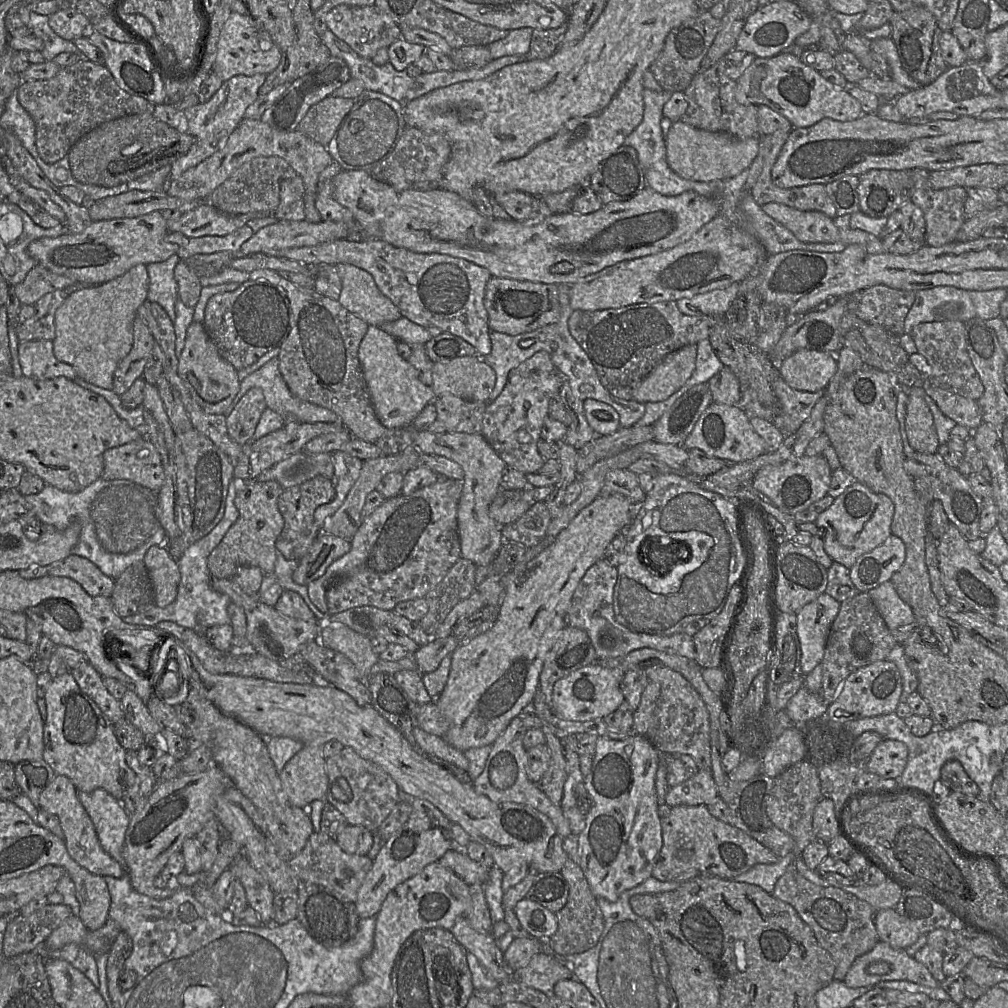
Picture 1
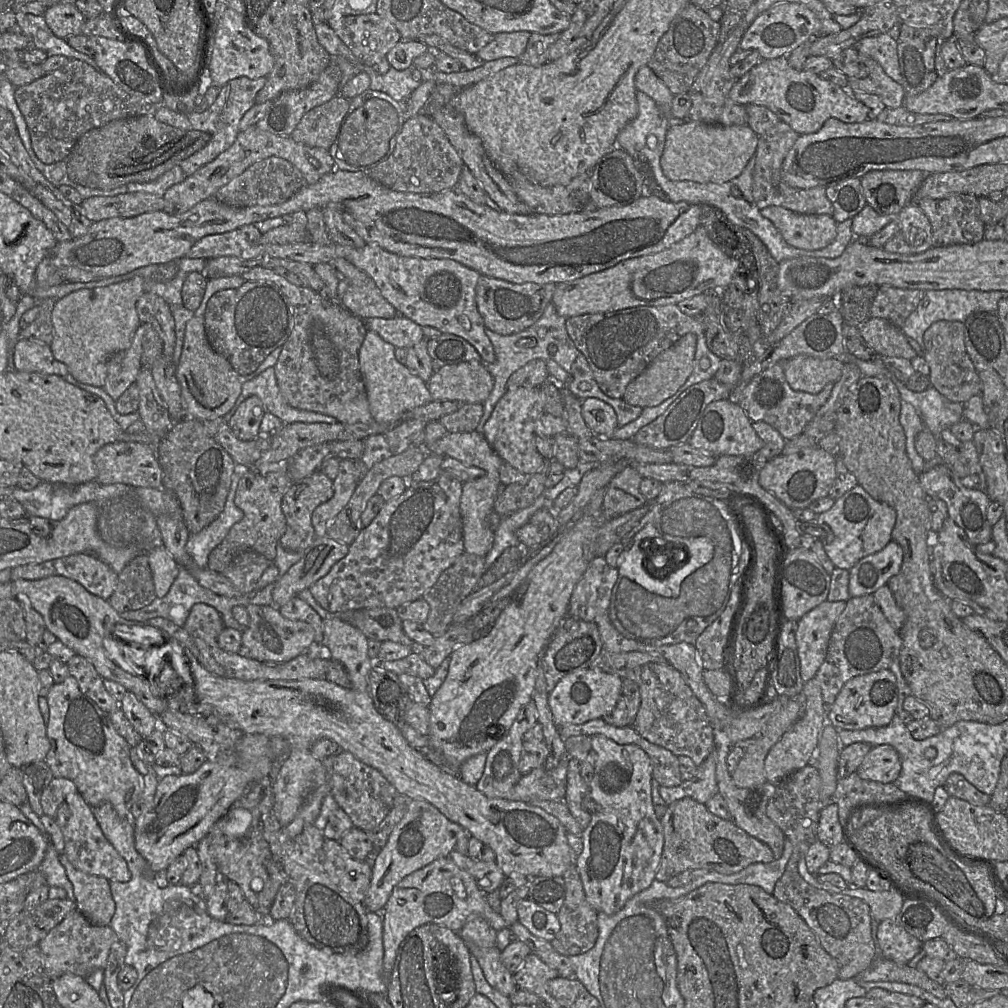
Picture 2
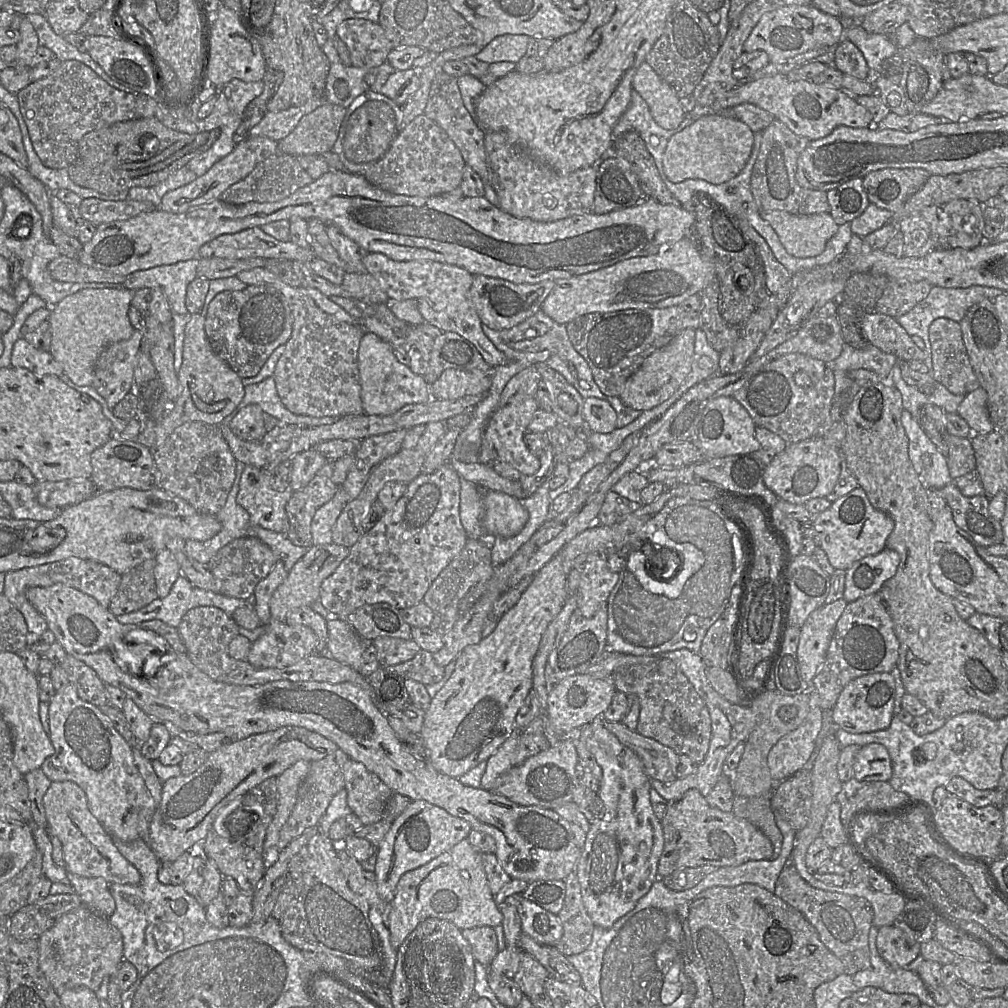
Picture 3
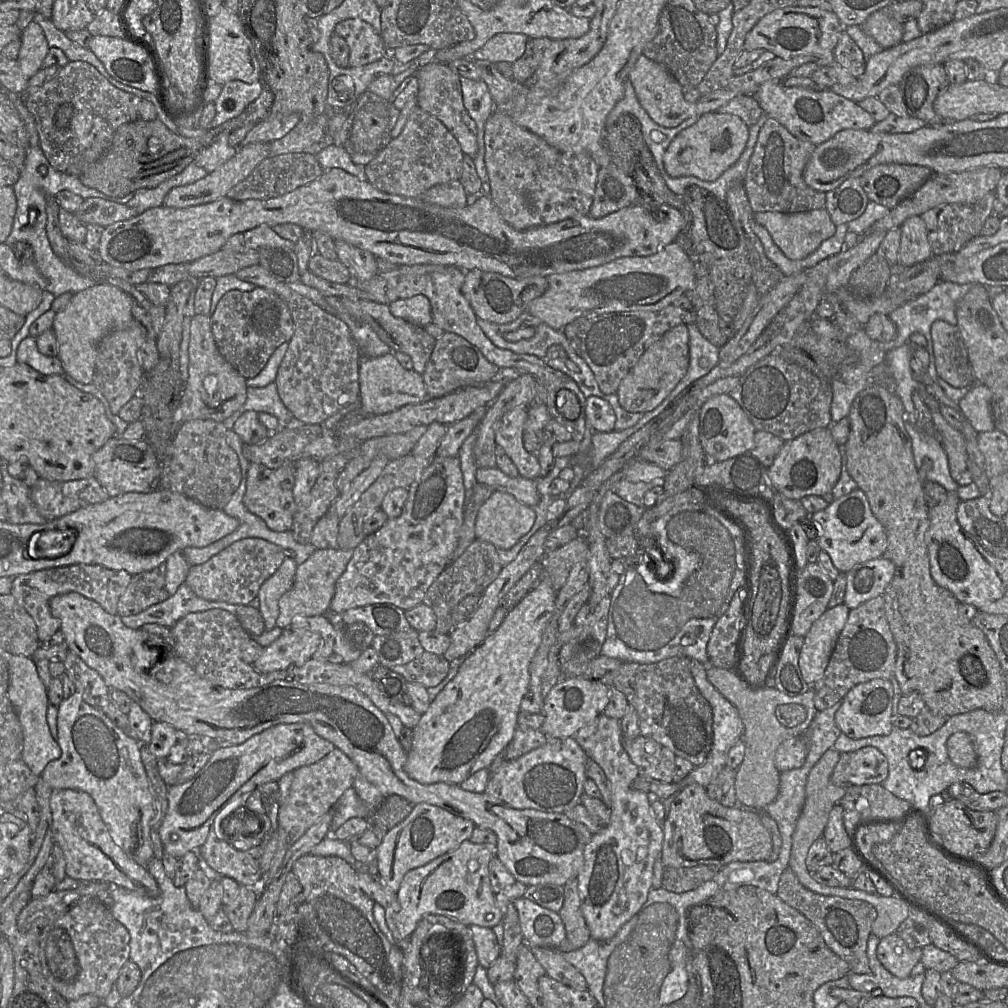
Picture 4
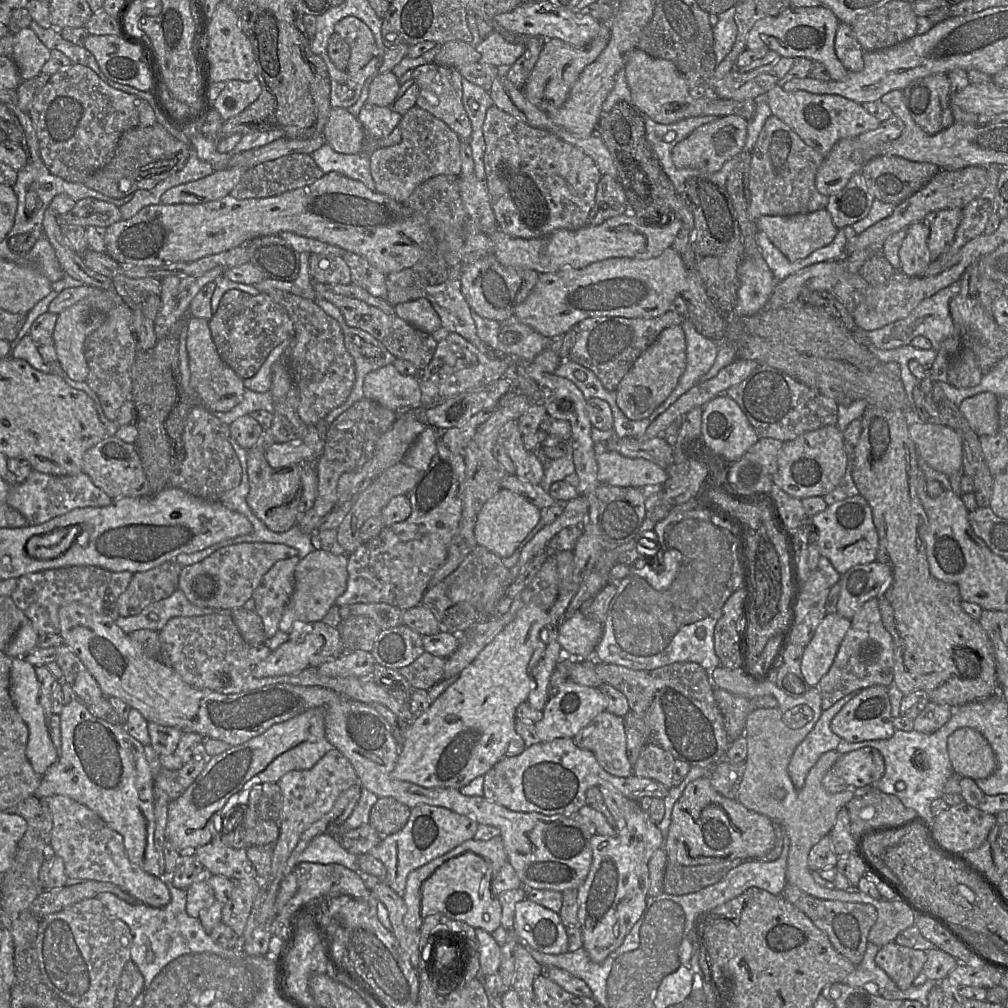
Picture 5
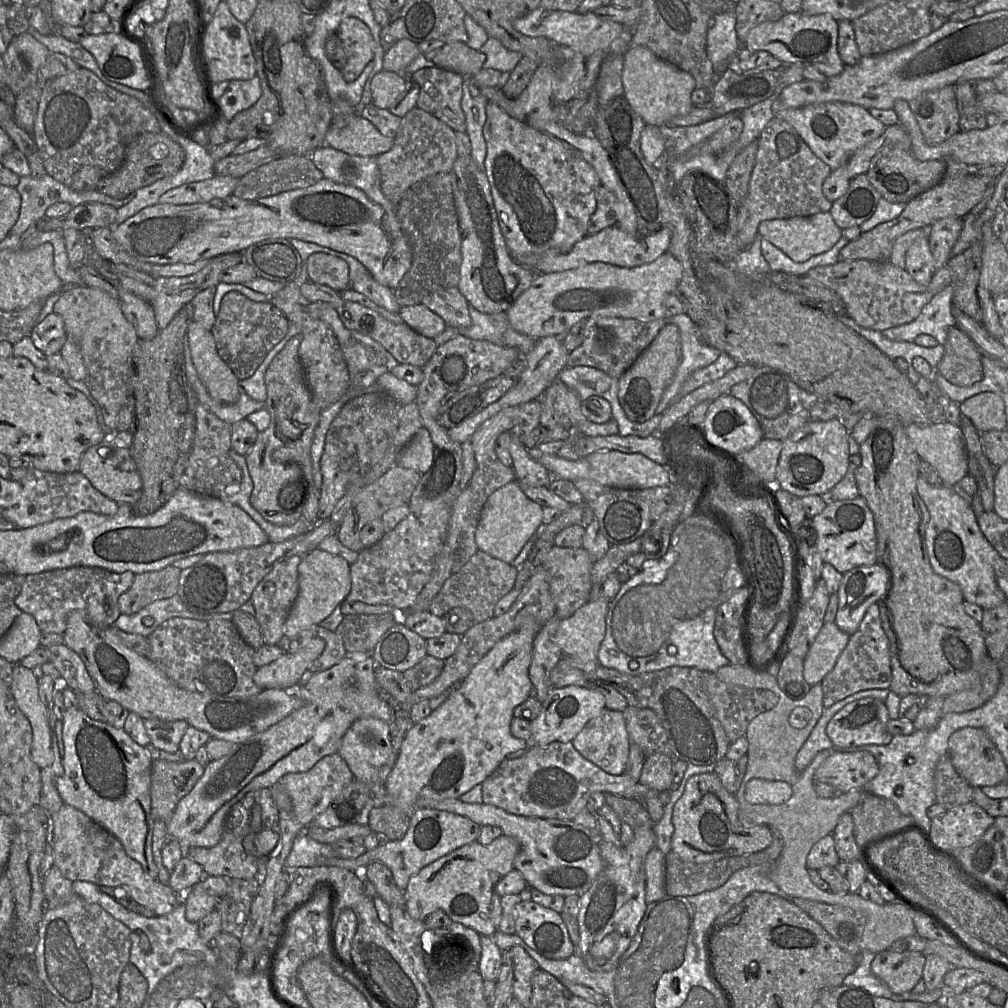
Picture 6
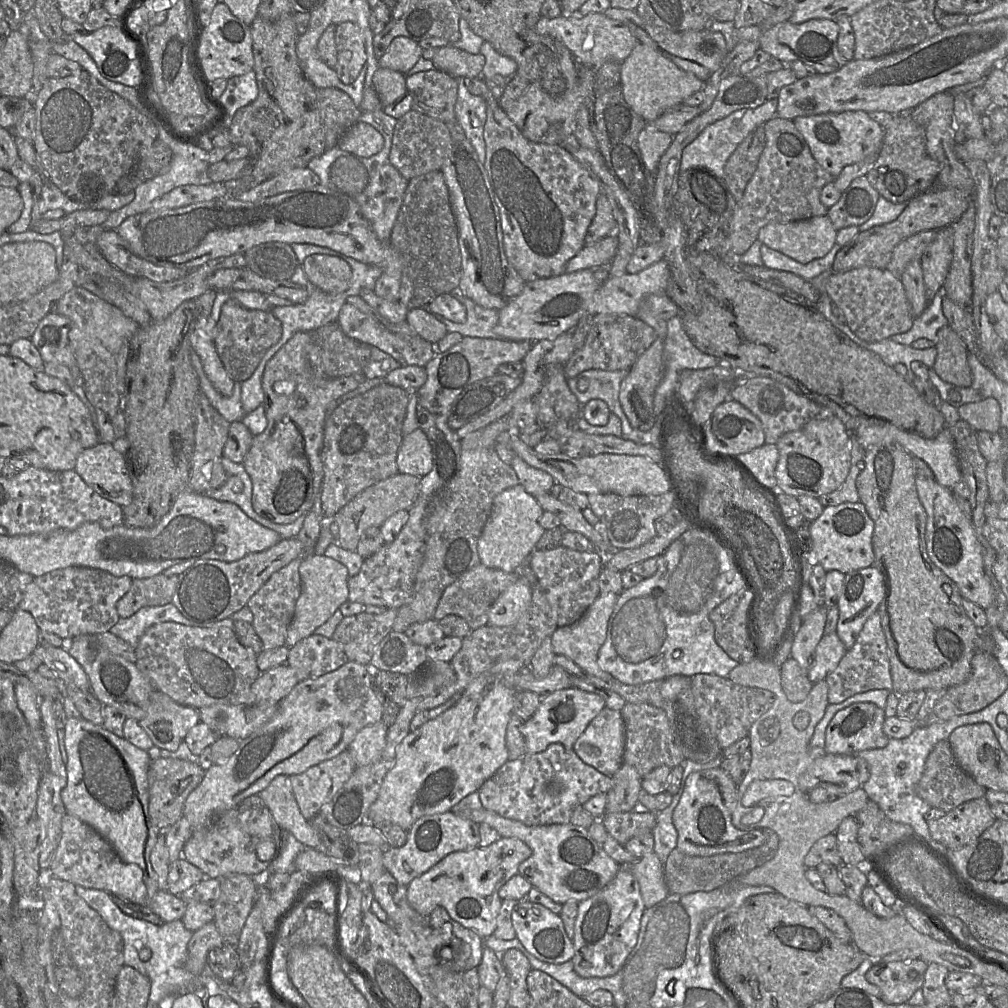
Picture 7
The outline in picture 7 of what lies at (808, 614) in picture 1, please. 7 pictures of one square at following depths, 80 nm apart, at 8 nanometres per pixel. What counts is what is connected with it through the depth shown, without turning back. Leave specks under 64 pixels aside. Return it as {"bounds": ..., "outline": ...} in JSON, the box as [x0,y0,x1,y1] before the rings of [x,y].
{"bounds":[807,632,846,684],"outline":[[[836,632],[824,634],[813,653],[813,661],[807,671],[808,679],[813,684],[825,680],[837,667],[846,651]]]}

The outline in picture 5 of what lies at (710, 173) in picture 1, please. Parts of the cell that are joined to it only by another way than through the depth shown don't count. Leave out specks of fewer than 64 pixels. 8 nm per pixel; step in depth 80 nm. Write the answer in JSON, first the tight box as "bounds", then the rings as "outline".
{"bounds":[672,115,748,173],"outline":[[[727,115],[703,124],[688,137],[678,142],[672,150],[672,161],[679,168],[700,169],[708,173],[718,172],[724,163],[739,154],[747,139],[748,121],[738,115]]]}

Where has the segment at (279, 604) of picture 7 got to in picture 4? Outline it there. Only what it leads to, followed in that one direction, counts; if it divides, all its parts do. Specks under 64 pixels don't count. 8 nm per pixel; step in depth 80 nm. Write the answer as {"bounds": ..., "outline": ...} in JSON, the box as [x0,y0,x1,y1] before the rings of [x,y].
{"bounds":[258,557,297,630],"outline":[[[292,557],[285,558],[277,570],[265,580],[258,590],[258,610],[263,618],[266,630],[276,627],[279,615],[279,599],[291,588],[297,566]]]}

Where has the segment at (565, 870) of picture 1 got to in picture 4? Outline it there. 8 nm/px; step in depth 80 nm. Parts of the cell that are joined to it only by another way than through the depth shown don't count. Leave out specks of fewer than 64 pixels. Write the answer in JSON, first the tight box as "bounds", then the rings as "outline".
{"bounds":[557,878,591,952],"outline":[[[577,878],[568,880],[563,888],[564,901],[558,913],[565,926],[566,937],[557,949],[560,952],[570,952],[584,946],[591,935],[581,912]]]}

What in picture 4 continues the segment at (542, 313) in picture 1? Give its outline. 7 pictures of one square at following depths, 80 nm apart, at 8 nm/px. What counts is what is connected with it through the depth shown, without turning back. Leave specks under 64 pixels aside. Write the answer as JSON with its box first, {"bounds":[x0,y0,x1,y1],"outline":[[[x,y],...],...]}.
{"bounds":[462,269,548,324],"outline":[[[478,269],[465,271],[462,293],[470,303],[477,318],[496,323],[506,324],[516,320],[527,310],[529,303],[540,297],[548,289],[547,277],[531,276],[513,279],[494,272]]]}

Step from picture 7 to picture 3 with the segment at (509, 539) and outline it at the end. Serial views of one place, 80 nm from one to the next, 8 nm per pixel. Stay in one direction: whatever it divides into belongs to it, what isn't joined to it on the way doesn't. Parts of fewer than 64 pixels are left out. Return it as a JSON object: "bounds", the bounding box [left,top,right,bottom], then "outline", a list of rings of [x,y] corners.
{"bounds":[483,492,529,538],"outline":[[[503,492],[483,493],[483,528],[493,535],[510,538],[517,535],[529,519],[522,501]]]}

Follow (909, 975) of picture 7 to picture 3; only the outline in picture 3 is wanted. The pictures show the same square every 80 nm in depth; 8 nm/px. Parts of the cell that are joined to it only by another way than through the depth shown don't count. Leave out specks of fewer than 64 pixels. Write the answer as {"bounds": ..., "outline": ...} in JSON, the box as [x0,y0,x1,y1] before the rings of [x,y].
{"bounds":[878,925,920,968],"outline":[[[894,925],[878,928],[878,953],[893,968],[905,968],[910,965],[920,955],[920,945],[911,941]]]}

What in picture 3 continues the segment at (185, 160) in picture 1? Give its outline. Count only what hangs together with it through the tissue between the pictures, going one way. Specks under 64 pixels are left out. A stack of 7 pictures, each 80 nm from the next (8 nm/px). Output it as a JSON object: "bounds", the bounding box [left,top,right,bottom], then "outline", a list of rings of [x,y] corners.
{"bounds":[186,79,264,176],"outline":[[[232,79],[222,86],[216,86],[216,88],[217,102],[212,112],[206,118],[198,119],[195,124],[200,132],[219,129],[220,136],[207,151],[195,156],[187,163],[186,166],[197,176],[205,174],[218,160],[233,151],[235,148],[233,136],[236,129],[243,121],[244,110],[253,99],[262,93],[264,83],[262,80],[244,82],[239,79]]]}

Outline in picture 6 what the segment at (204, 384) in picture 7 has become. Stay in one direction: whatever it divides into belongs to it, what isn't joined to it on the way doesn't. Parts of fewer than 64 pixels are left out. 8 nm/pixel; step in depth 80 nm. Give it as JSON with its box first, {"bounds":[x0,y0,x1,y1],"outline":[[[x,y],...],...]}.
{"bounds":[184,333,265,424],"outline":[[[188,333],[184,336],[185,373],[188,382],[196,392],[199,402],[221,420],[233,424],[245,419],[249,414],[265,408],[265,402],[253,400],[240,386],[239,400],[233,405],[221,405],[211,398],[207,389],[198,377],[191,357]]]}

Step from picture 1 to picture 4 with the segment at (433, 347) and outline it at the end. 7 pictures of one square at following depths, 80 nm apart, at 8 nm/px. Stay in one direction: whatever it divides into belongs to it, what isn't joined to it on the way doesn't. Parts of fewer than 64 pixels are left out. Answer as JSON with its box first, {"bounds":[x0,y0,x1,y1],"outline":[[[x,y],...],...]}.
{"bounds":[422,332,500,399],"outline":[[[444,332],[436,339],[434,349],[422,374],[430,399],[440,398],[464,387],[477,387],[499,376],[500,368],[489,362],[482,352],[462,336]]]}

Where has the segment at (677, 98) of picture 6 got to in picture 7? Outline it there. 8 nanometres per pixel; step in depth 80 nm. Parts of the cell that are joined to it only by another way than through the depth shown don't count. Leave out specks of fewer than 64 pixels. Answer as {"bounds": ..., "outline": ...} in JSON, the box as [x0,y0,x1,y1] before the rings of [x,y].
{"bounds":[621,42,705,123],"outline":[[[639,42],[621,64],[621,86],[626,102],[647,123],[653,122],[668,109],[704,88],[705,82],[694,73],[678,67],[663,53]]]}

